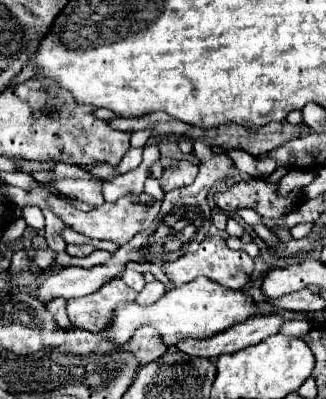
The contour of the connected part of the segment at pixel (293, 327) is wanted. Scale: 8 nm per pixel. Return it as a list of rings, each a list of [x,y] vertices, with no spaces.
[[[290,320],[286,321],[280,333],[288,336],[305,335],[310,330],[310,324],[306,320]]]

